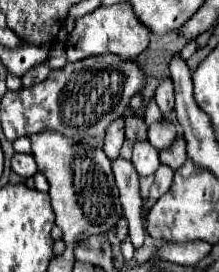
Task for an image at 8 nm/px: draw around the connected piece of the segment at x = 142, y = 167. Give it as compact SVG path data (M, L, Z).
M141 141L133 145L133 167L139 173L139 177L153 175L159 167L159 151L151 147L149 141Z

